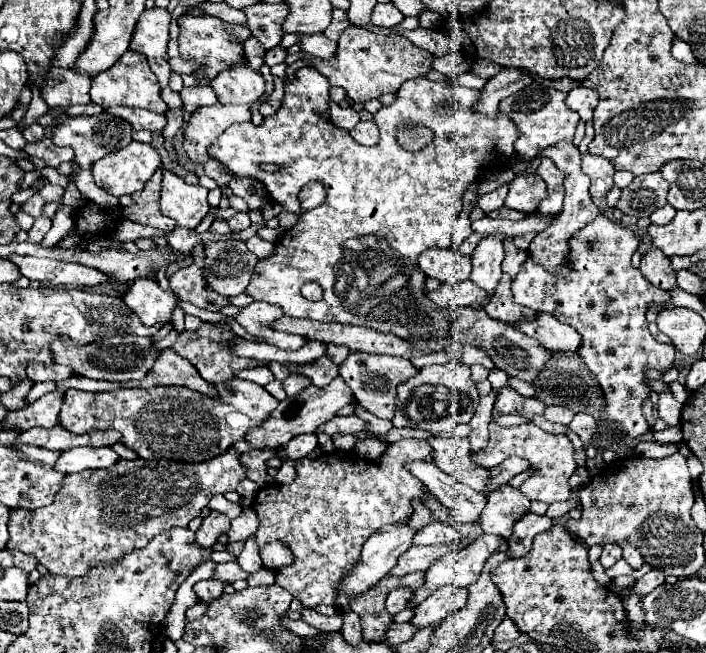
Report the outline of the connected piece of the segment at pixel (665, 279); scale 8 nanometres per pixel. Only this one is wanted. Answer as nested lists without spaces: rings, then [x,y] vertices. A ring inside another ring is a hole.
[[[650,249],[640,263],[642,275],[660,289],[672,289],[676,287],[676,273],[670,267],[670,259],[662,255],[658,249]]]

